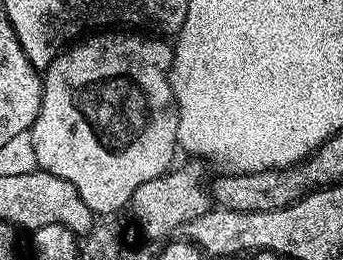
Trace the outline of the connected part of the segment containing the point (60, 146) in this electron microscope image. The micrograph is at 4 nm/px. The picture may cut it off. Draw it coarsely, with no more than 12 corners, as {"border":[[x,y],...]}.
{"border":[[102,32],[44,71],[39,167],[96,216],[179,149],[171,43]]}

